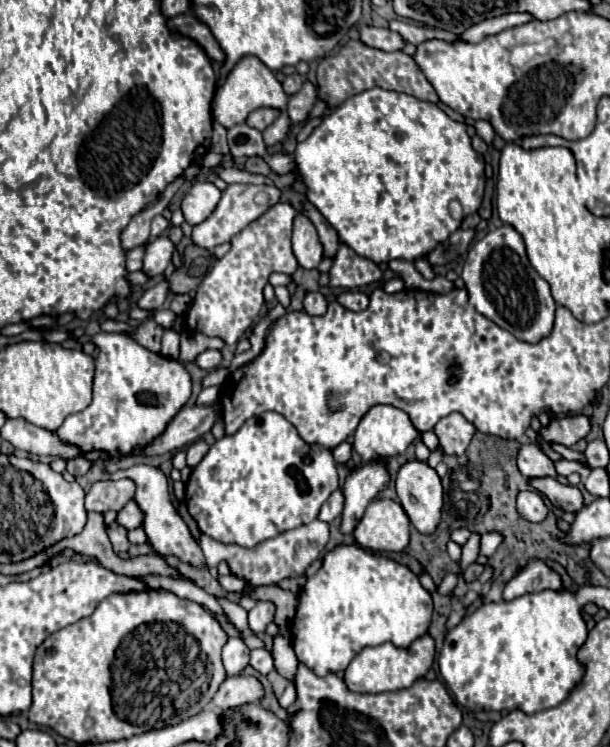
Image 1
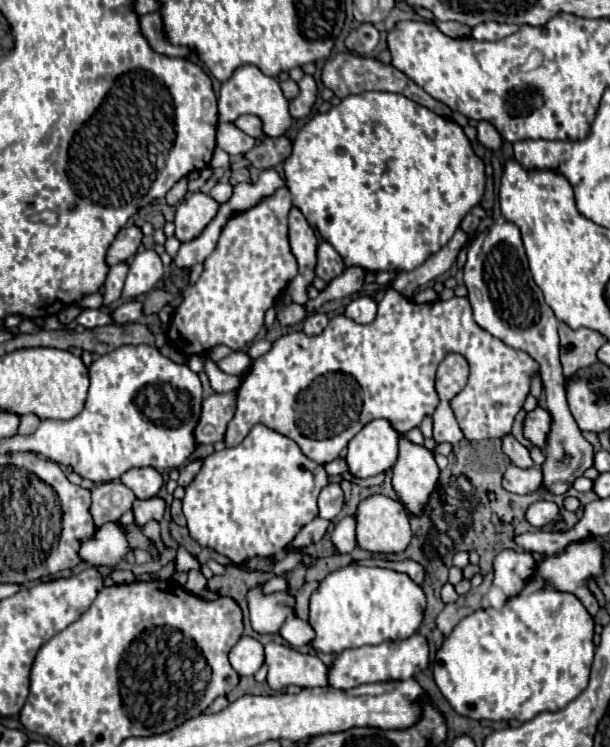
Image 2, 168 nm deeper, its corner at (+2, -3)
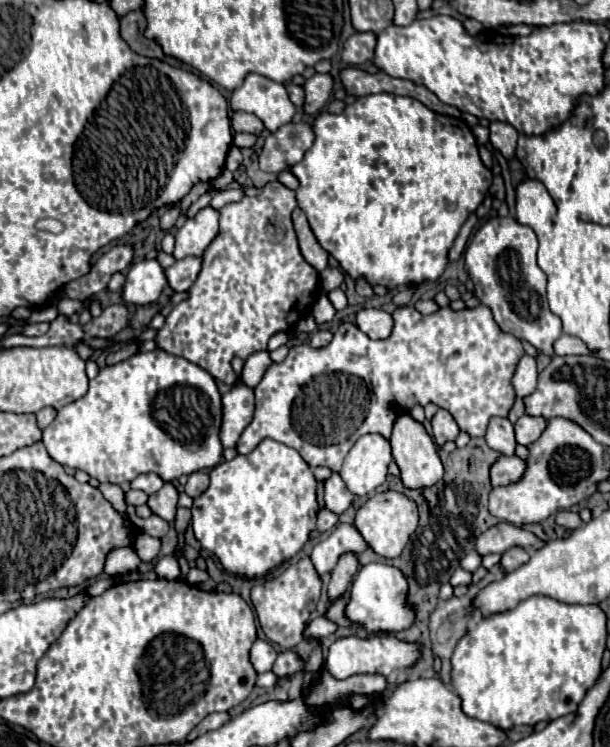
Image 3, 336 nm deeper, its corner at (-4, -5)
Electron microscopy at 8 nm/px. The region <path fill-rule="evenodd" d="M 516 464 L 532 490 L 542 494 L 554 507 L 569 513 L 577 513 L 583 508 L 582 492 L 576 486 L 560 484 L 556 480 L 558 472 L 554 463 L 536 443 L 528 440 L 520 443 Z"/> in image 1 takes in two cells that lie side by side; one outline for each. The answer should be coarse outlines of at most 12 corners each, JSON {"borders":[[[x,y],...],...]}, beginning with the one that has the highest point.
{"borders":[[[520,443],[516,464],[524,479],[558,476],[539,445]],[[555,477],[528,478],[532,490],[563,512],[584,506],[579,488]]]}

